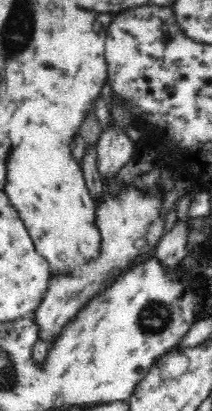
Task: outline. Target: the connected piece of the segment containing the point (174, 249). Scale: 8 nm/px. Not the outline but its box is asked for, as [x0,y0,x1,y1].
[155,218,190,271]

